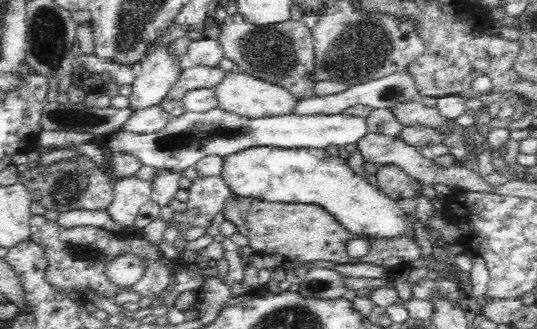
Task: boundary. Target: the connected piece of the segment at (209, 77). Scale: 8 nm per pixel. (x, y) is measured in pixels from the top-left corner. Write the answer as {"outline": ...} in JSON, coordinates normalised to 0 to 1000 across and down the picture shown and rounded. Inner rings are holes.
{"outline":[[[350,198],[348,207],[339,219],[339,228],[333,234],[331,252],[322,261],[318,274],[311,283],[311,295],[305,298],[304,310],[311,304],[317,313],[339,310],[341,295],[348,280],[354,280],[359,271],[369,267],[397,267],[400,271],[406,255],[415,249],[415,240],[426,225],[426,219],[417,219],[408,210],[408,204],[380,204],[367,198]]]}

